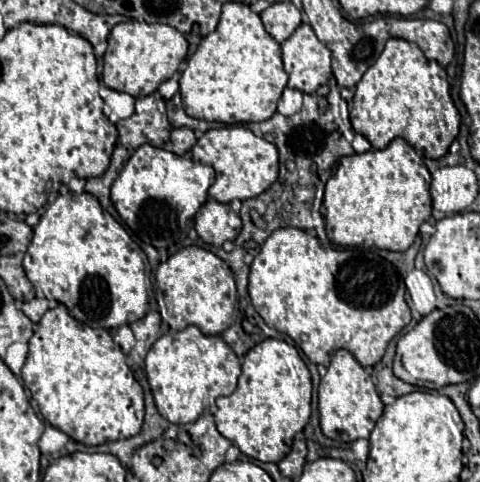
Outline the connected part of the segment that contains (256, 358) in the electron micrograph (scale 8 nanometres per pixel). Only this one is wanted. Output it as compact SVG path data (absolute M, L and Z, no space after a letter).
M265 339L243 357L243 373L237 389L217 399L217 431L247 457L279 463L289 453L295 435L309 423L311 391L309 369L295 345L283 339Z

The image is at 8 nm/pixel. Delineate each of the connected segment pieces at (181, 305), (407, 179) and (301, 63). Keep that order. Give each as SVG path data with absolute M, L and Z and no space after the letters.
M185 247L163 261L155 271L154 290L161 318L173 331L195 325L205 335L219 335L233 325L233 305L237 301L233 273L223 259L207 249Z
M403 139L391 141L385 149L371 149L361 155L341 157L335 173L325 185L325 229L335 245L379 247L405 251L415 241L419 227L431 215L431 175L423 155Z
M301 23L295 33L281 43L283 65L289 75L289 87L303 93L315 93L331 77L331 51L317 39L315 31Z

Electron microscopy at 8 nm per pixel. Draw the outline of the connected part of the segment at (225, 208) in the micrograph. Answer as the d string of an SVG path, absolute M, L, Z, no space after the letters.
M209 199L195 215L195 229L205 243L221 247L225 241L235 241L241 219L229 205Z

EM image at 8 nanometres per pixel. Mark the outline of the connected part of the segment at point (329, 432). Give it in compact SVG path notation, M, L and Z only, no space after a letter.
M339 349L333 355L331 365L327 367L327 375L319 383L317 395L321 431L325 437L341 443L353 443L355 439L369 437L385 407L371 381L371 375L345 349Z

